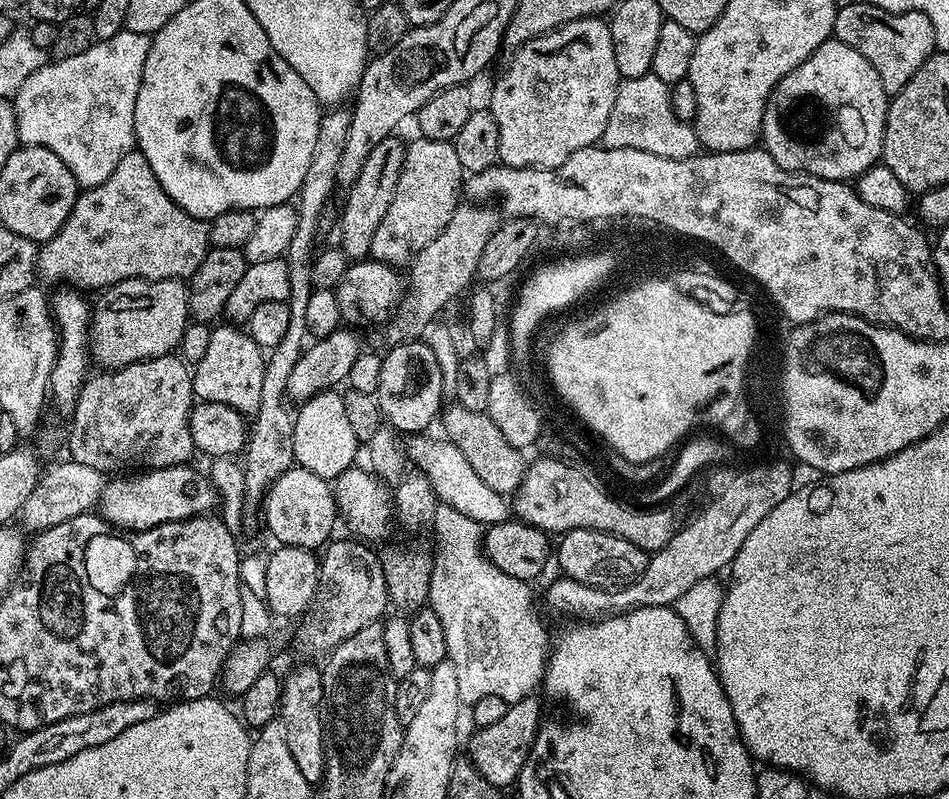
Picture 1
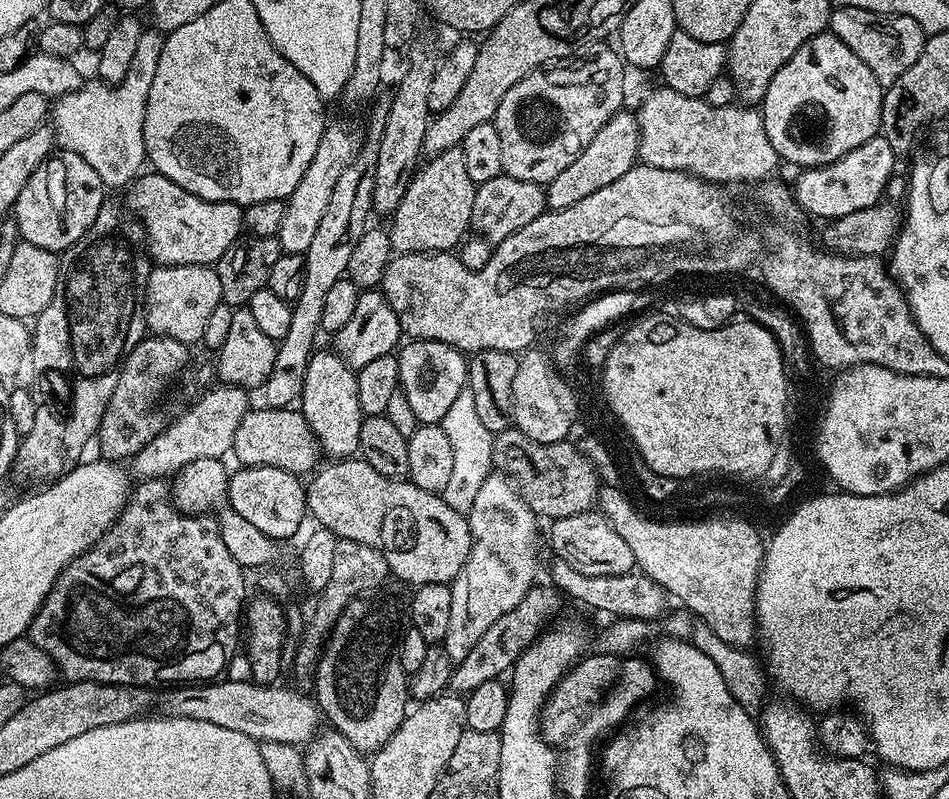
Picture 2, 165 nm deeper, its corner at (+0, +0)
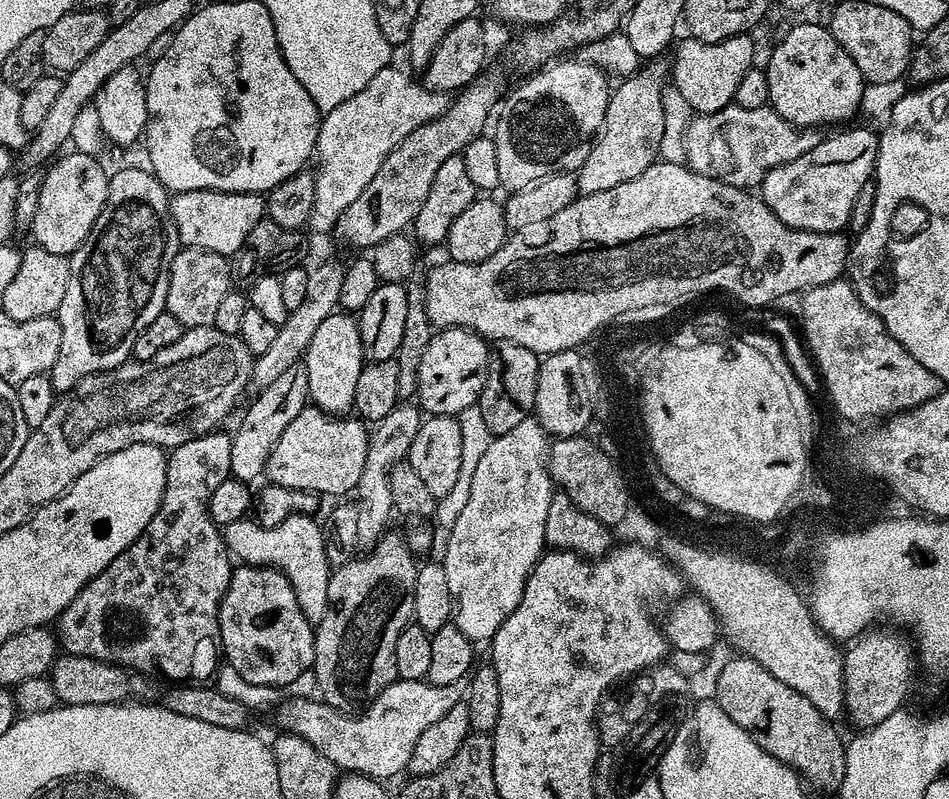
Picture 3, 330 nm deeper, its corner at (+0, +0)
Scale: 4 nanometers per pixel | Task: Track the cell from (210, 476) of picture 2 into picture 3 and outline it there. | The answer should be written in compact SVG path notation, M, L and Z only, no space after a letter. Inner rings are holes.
M312 514L291 516L269 528L264 528L255 519L243 518L223 525L222 528L224 544L229 553L237 561L240 559L241 565L255 564L265 568L277 568L290 582L298 598L298 606L302 606L302 614L306 614L306 618L313 622L319 622L324 617L330 575L324 530L321 521L315 520L316 518Z

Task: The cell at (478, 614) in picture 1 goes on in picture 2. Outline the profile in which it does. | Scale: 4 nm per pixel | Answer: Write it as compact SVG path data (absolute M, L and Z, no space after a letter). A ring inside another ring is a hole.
M468 387L454 398L450 410L446 410L442 427L446 438L450 440L451 451L454 454L454 467L450 473L450 479L446 481L443 490L444 501L454 510L467 513L470 506L474 506L474 497L478 494L482 482L490 474L493 467L492 442L494 434L486 430L486 425L478 419L478 413L474 411L474 394Z

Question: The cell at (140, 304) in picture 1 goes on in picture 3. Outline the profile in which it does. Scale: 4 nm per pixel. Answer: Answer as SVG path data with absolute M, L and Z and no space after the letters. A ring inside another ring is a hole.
M181 247L176 257L171 257L167 265L168 289L164 299L167 312L174 314L178 322L182 322L185 329L206 328L214 322L214 313L218 305L233 287L232 266L229 257L214 254L210 250L201 248Z

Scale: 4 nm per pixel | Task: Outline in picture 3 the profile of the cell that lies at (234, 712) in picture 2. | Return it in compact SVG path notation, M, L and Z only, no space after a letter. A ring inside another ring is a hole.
M397 678L359 714L340 712L320 698L307 700L304 696L296 696L277 710L276 724L285 733L310 742L310 746L337 769L388 782L391 776L407 769L410 754L414 754L414 742L422 738L422 730L434 726L450 706L461 703L465 691L463 683L434 686L424 680Z

